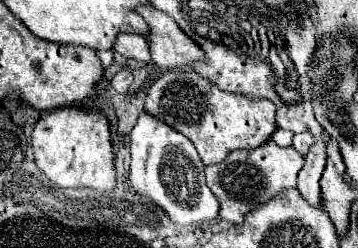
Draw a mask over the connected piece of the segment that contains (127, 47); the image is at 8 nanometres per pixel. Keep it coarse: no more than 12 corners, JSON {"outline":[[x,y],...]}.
{"outline":[[119,34],[113,50],[129,60],[151,62],[139,34]]}

